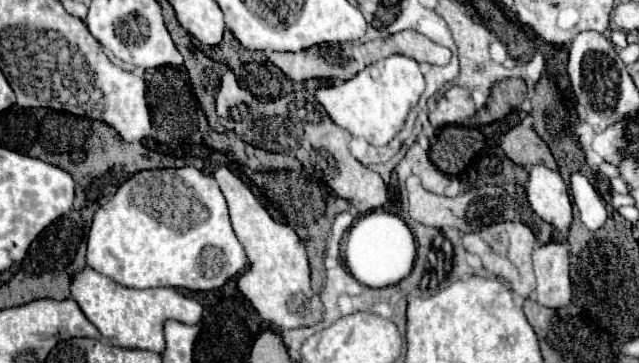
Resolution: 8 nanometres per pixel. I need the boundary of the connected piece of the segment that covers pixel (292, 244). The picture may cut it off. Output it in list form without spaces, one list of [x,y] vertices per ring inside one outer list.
[[[218,167],[214,171],[214,179],[226,197],[234,233],[250,261],[250,267],[238,279],[238,289],[242,295],[254,305],[264,321],[274,323],[278,329],[316,325],[322,319],[322,305],[310,287],[308,256],[296,231],[290,225],[274,221],[262,203],[254,197],[250,187],[228,167]]]

